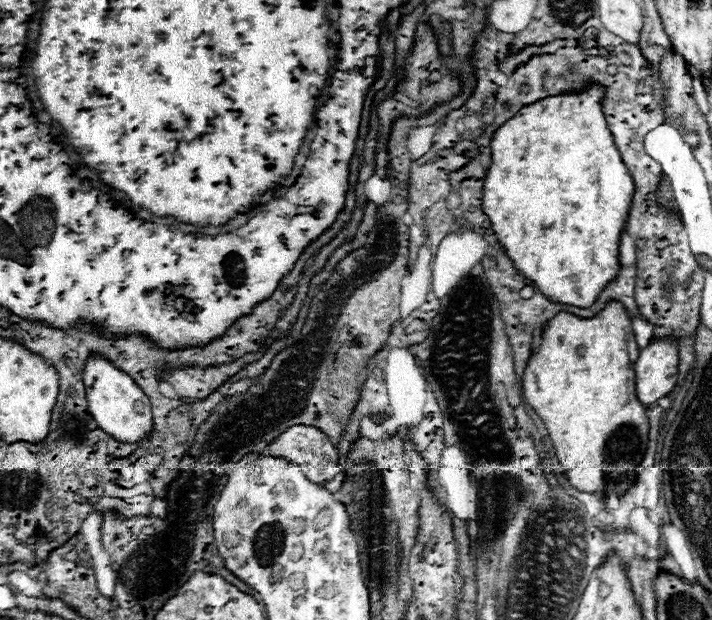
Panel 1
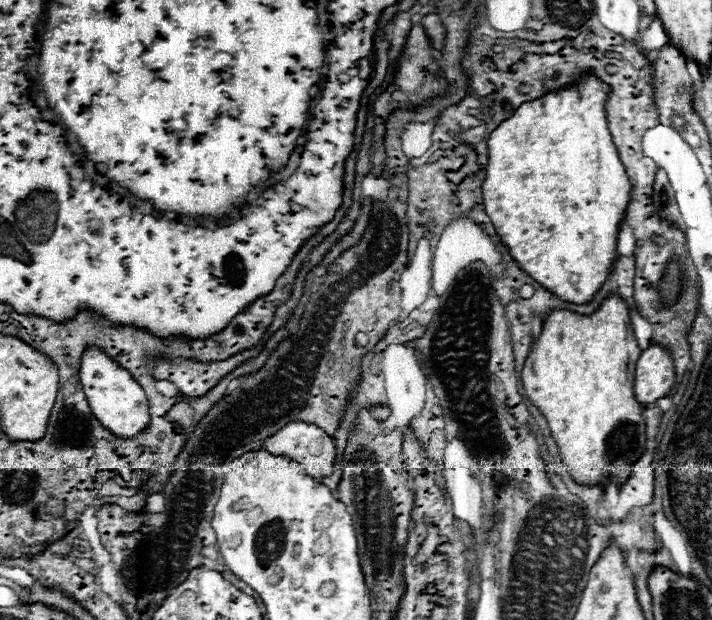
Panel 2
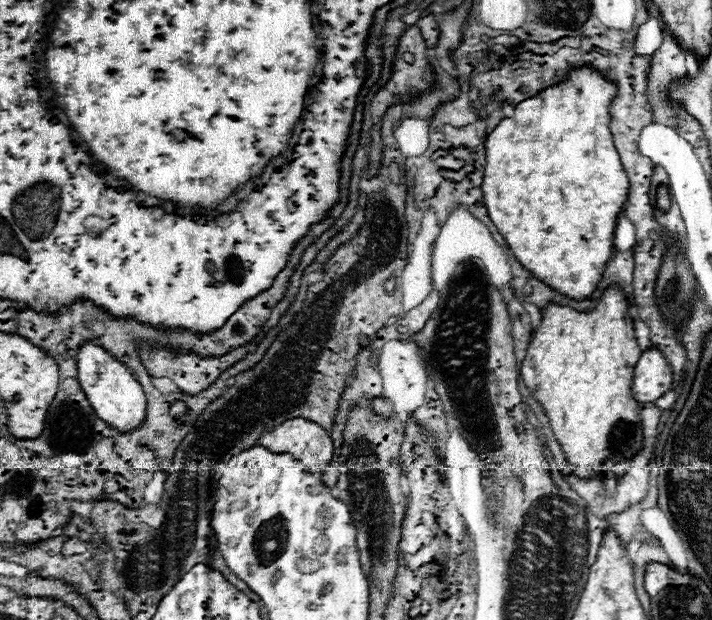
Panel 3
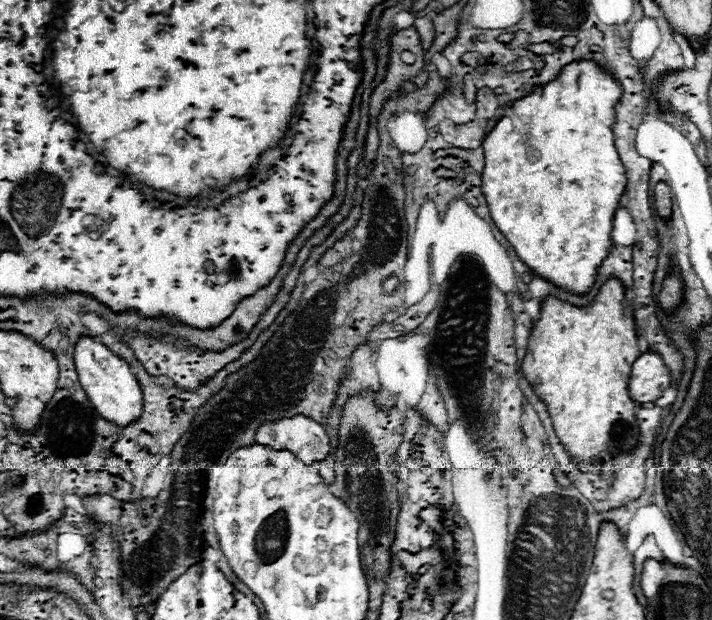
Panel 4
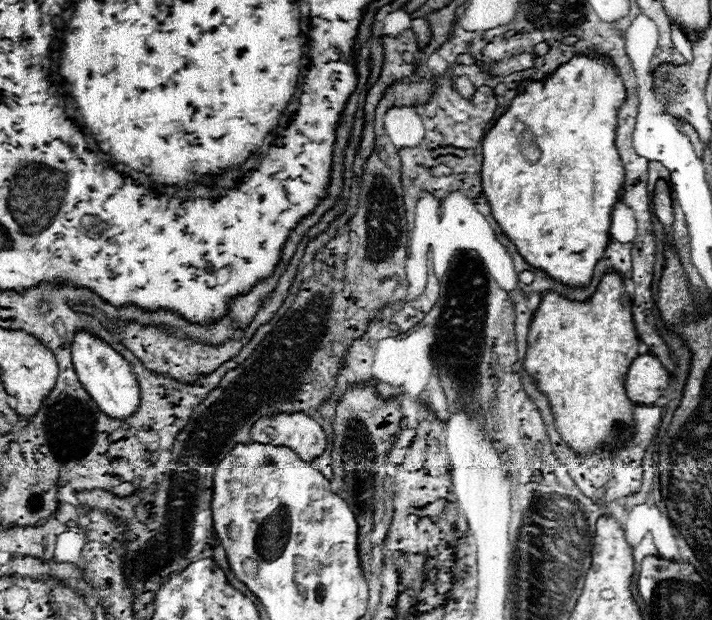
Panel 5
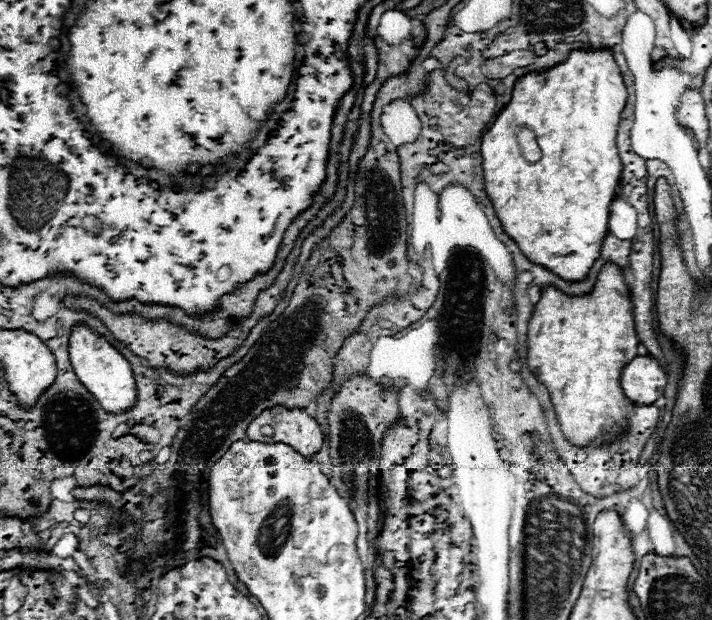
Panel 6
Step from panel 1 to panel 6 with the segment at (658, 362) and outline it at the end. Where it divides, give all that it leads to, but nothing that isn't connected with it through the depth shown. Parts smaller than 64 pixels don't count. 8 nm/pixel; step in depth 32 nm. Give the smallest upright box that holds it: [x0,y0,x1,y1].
[620,356,666,404]

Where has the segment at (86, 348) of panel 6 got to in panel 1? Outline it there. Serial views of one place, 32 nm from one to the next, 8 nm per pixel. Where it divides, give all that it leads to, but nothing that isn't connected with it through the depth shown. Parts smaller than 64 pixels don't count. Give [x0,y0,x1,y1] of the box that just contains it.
[82,354,152,442]

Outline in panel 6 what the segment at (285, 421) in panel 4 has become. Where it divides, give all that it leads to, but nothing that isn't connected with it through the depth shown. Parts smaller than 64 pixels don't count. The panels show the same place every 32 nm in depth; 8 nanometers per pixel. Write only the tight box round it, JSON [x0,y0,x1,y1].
[246,406,324,456]

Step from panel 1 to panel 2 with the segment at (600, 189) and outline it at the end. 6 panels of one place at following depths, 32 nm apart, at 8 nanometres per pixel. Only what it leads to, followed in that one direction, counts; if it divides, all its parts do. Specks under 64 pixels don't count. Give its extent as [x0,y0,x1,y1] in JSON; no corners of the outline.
[482,74,632,304]

